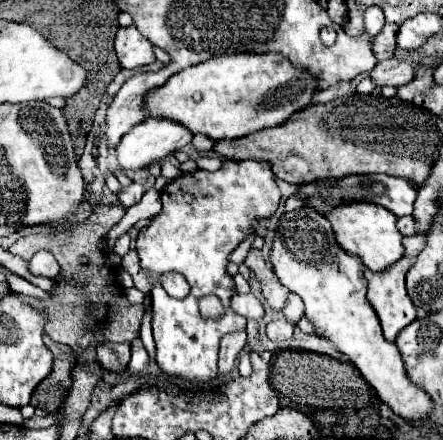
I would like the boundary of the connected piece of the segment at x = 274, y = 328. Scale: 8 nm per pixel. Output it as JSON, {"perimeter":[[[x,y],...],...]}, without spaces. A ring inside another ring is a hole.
{"perimeter":[[[277,319],[277,321],[271,321],[267,325],[267,335],[271,341],[287,341],[293,337],[293,325],[285,319]]]}

